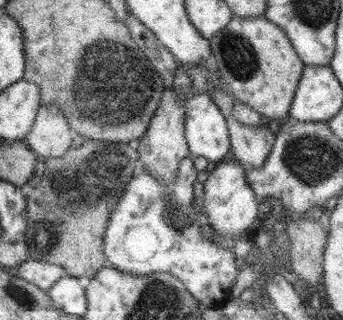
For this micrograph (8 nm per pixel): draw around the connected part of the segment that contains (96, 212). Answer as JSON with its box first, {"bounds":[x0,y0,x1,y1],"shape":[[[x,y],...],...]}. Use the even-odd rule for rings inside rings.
{"bounds":[25,138,139,280],"shape":[[[87,138],[80,147],[71,148],[63,157],[44,159],[45,175],[41,183],[25,188],[30,259],[63,266],[69,276],[90,280],[96,277],[98,271],[111,266],[106,256],[106,231],[115,206],[134,177],[133,163],[139,159],[138,150],[123,142]],[[47,183],[53,183],[55,187],[47,189]]]}

